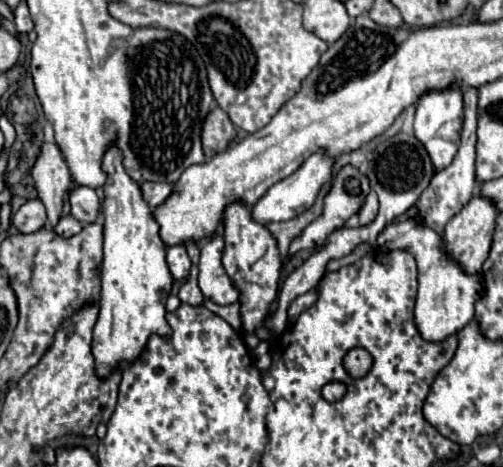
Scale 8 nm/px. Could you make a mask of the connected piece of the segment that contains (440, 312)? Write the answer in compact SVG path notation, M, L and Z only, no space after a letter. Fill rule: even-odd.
M407 220L399 224L387 224L377 238L377 246L385 244L389 250L407 248L419 266L419 292L415 304L415 324L419 334L429 342L441 342L443 338L457 334L475 314L475 302L483 294L483 282L479 274L467 274L461 264L451 258L443 248L443 238L423 222Z

